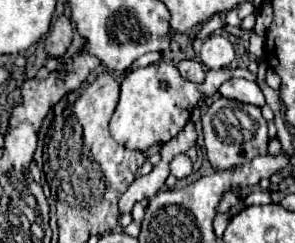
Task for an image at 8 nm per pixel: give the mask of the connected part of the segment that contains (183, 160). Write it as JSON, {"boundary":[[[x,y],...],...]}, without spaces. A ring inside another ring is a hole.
{"boundary":[[[180,153],[170,161],[170,175],[174,175],[176,179],[186,179],[190,173],[192,173],[192,161],[186,153]]]}

